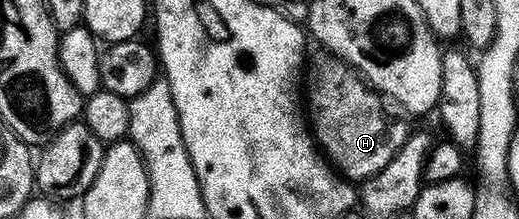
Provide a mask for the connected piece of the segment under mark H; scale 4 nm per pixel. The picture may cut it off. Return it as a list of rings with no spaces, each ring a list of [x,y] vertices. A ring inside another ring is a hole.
[[[329,55],[321,56],[309,62],[310,78],[304,81],[304,105],[308,110],[309,128],[319,150],[347,182],[365,183],[392,163],[394,156],[410,140],[411,130],[406,130],[402,121],[394,121],[390,125],[390,117],[382,106],[383,98],[346,62]]]

